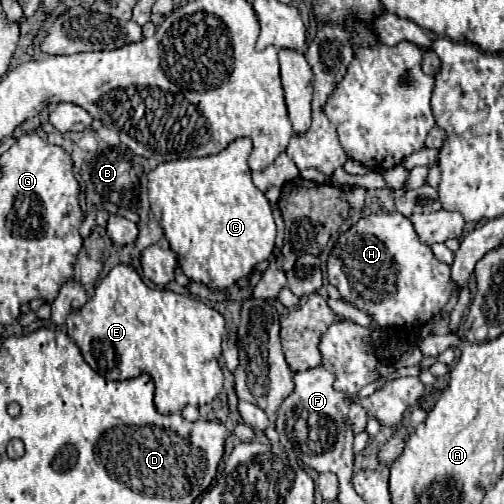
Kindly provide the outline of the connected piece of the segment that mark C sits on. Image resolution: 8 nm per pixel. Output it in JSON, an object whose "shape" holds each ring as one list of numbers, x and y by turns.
{"shape":[[236,138,218,154,164,162,148,172,148,196,152,212,156,214,164,236,170,242,170,248,178,254,182,272,190,280,202,282,212,290,226,290,236,280,248,276,254,264,266,260,274,248,276,224,264,192,258,190,252,182,250,168,246,164,250,152,252,140]]}

